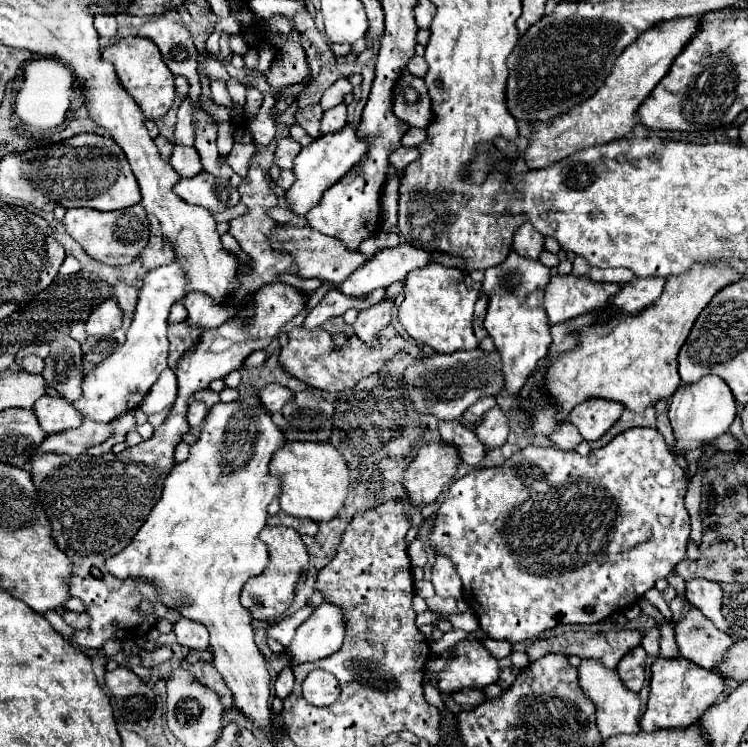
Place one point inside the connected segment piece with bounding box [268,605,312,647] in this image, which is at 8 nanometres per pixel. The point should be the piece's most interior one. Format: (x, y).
(285, 629)

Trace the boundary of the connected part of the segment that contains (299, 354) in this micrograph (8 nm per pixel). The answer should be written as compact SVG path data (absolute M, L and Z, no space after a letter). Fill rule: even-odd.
M386 325L380 331L380 337L372 341L372 345L364 345L364 341L352 335L342 349L334 349L332 337L322 327L320 329L294 327L288 333L288 343L284 345L280 353L280 363L290 375L294 375L296 379L304 381L310 387L316 387L322 391L344 391L344 389L352 389L360 379L378 373L386 365L386 361L400 351L407 351L414 357L422 355L421 348L402 339L398 331L394 329L394 325Z

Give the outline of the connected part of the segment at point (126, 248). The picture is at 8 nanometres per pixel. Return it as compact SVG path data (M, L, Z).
M140 203L128 209L108 211L108 213L94 209L66 209L62 223L68 235L76 239L92 259L98 259L111 266L124 266L133 262L146 247L150 233L148 217Z

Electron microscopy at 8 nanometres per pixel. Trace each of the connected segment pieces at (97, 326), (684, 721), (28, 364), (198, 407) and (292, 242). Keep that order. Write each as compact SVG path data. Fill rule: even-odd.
M114 299L102 301L86 321L88 335L108 335L122 325L122 309L116 305Z
M678 657L678 659L656 659L652 665L652 681L650 681L650 697L646 711L640 719L642 731L658 731L658 729L684 729L696 723L700 715L718 699L724 691L724 679L716 671L706 671L696 663Z
M24 355L22 363L20 363L26 371L32 371L32 373L40 373L44 369L44 361L36 355Z
M192 401L190 407L188 407L188 425L190 425L190 427L200 425L200 423L204 421L204 417L206 417L206 411L208 411L208 409L206 409L204 403Z
M288 223L276 225L276 229L272 229L272 233L268 237L276 251L288 253L294 257L296 273L302 279L322 279L322 281L340 285L354 269L358 269L360 265L366 263L366 257L362 253L348 251L340 241L326 237L320 231L310 229L310 225L304 225L304 227L296 227L296 225L288 225Z

